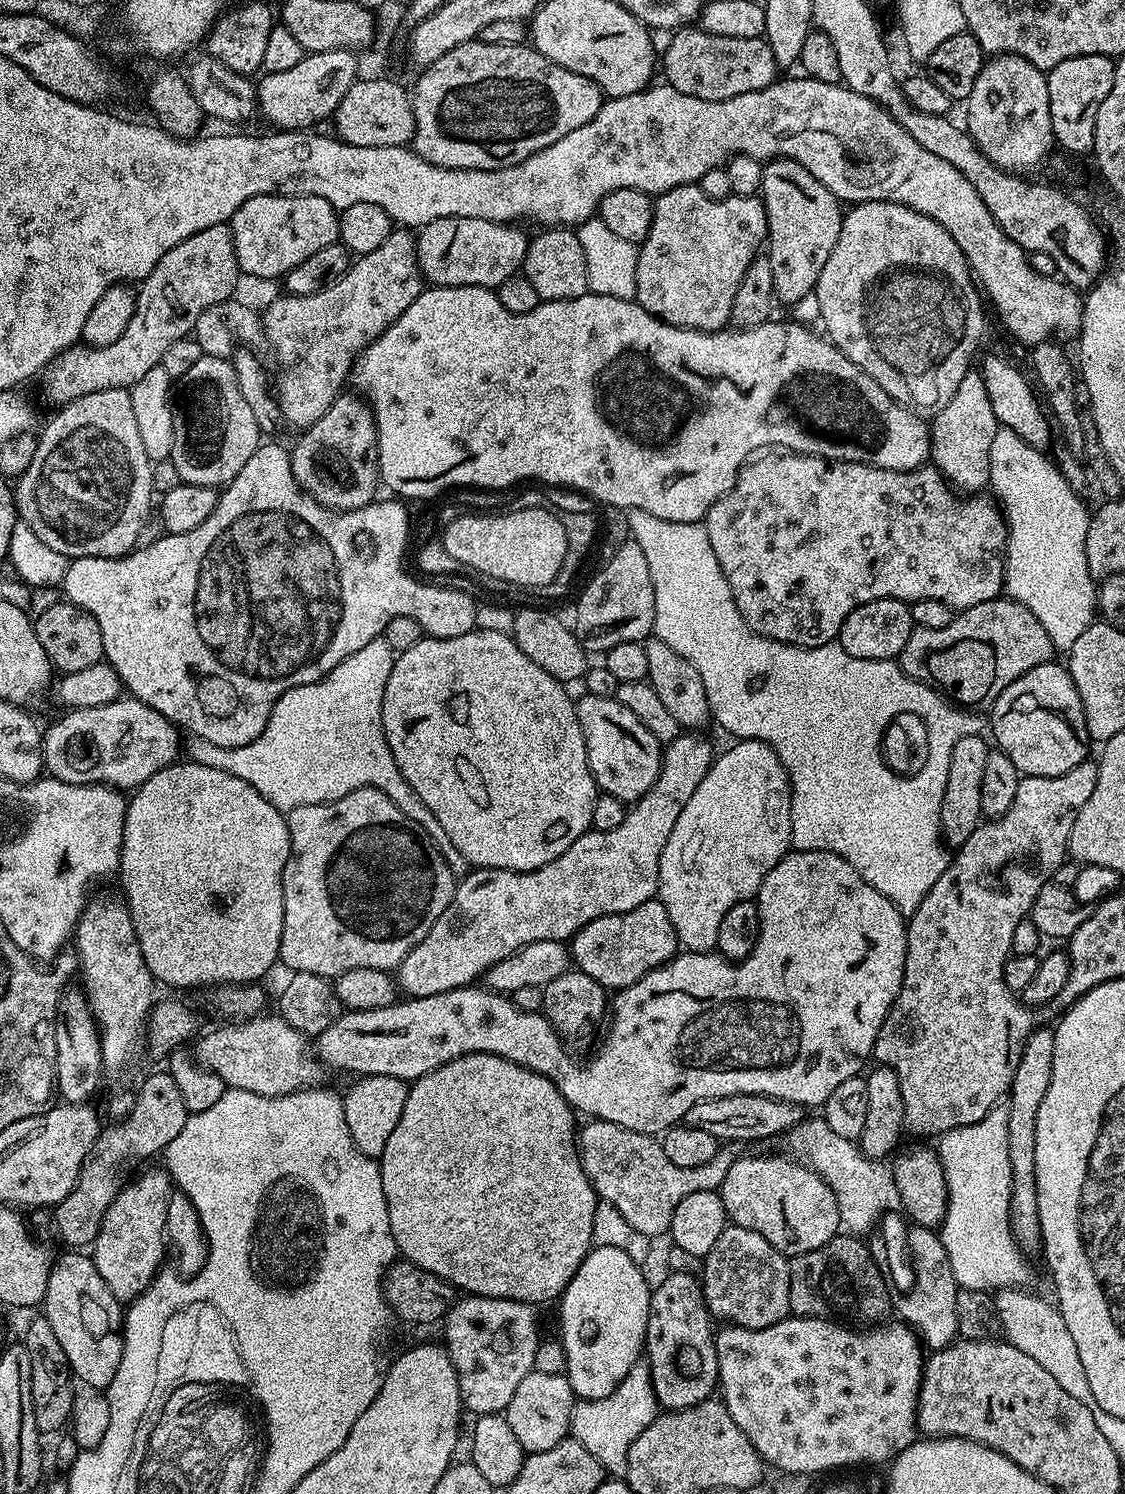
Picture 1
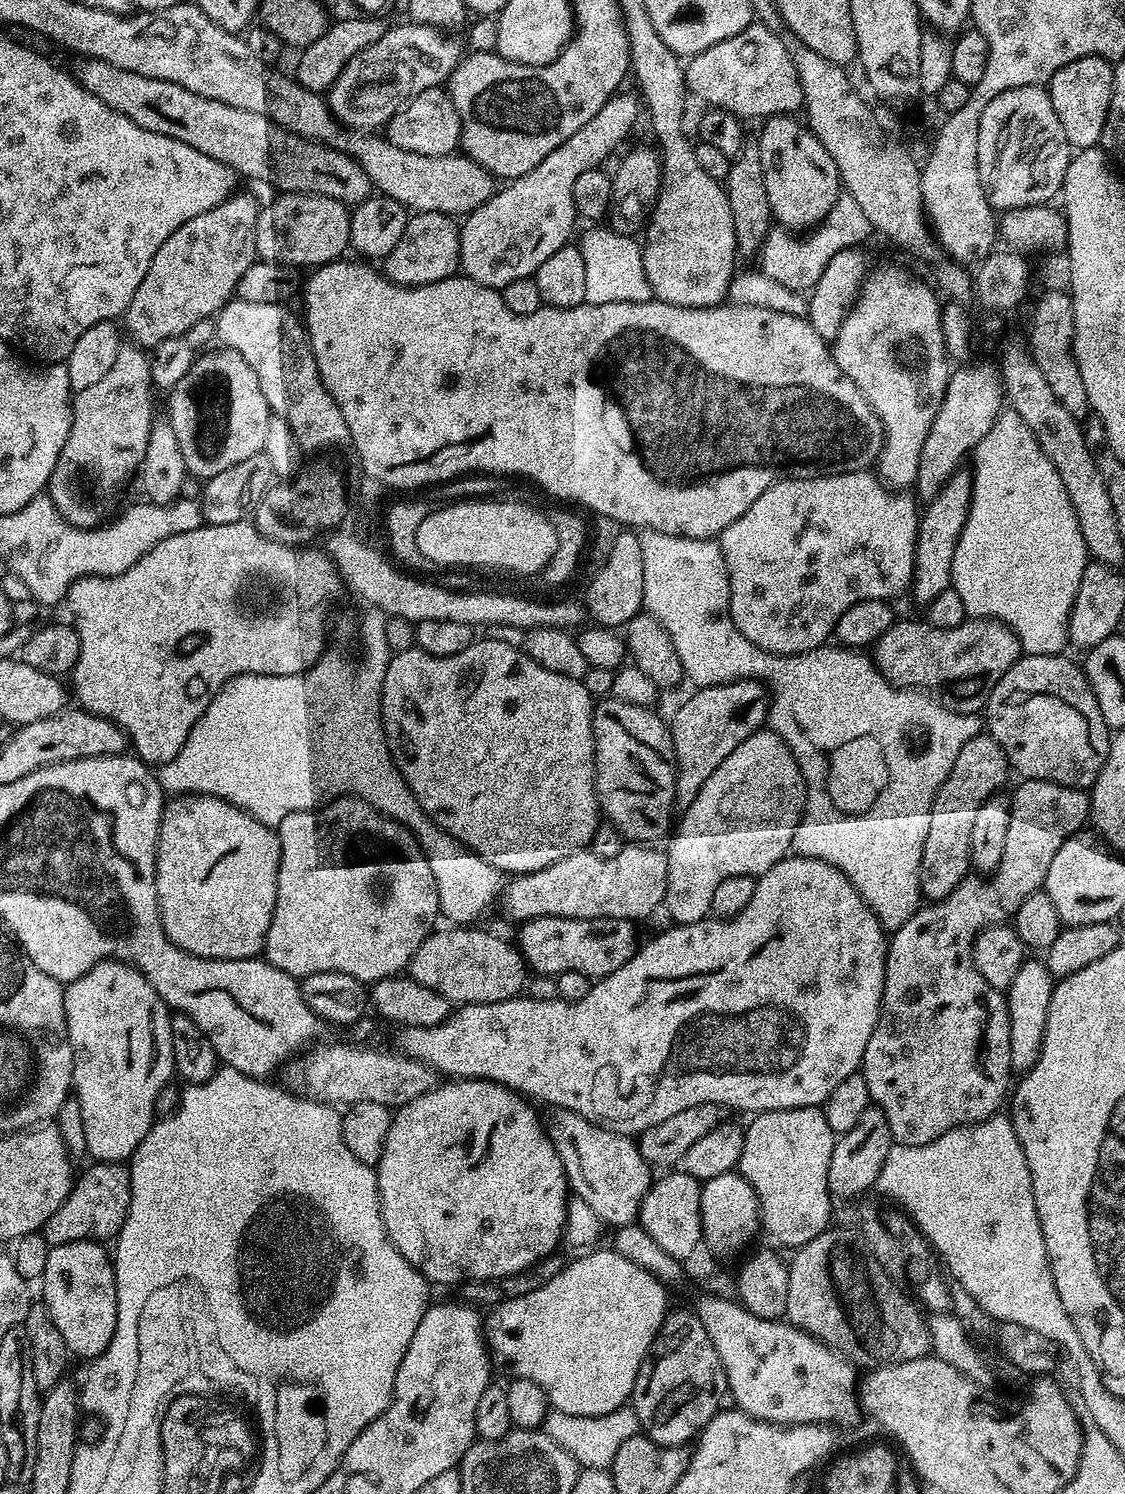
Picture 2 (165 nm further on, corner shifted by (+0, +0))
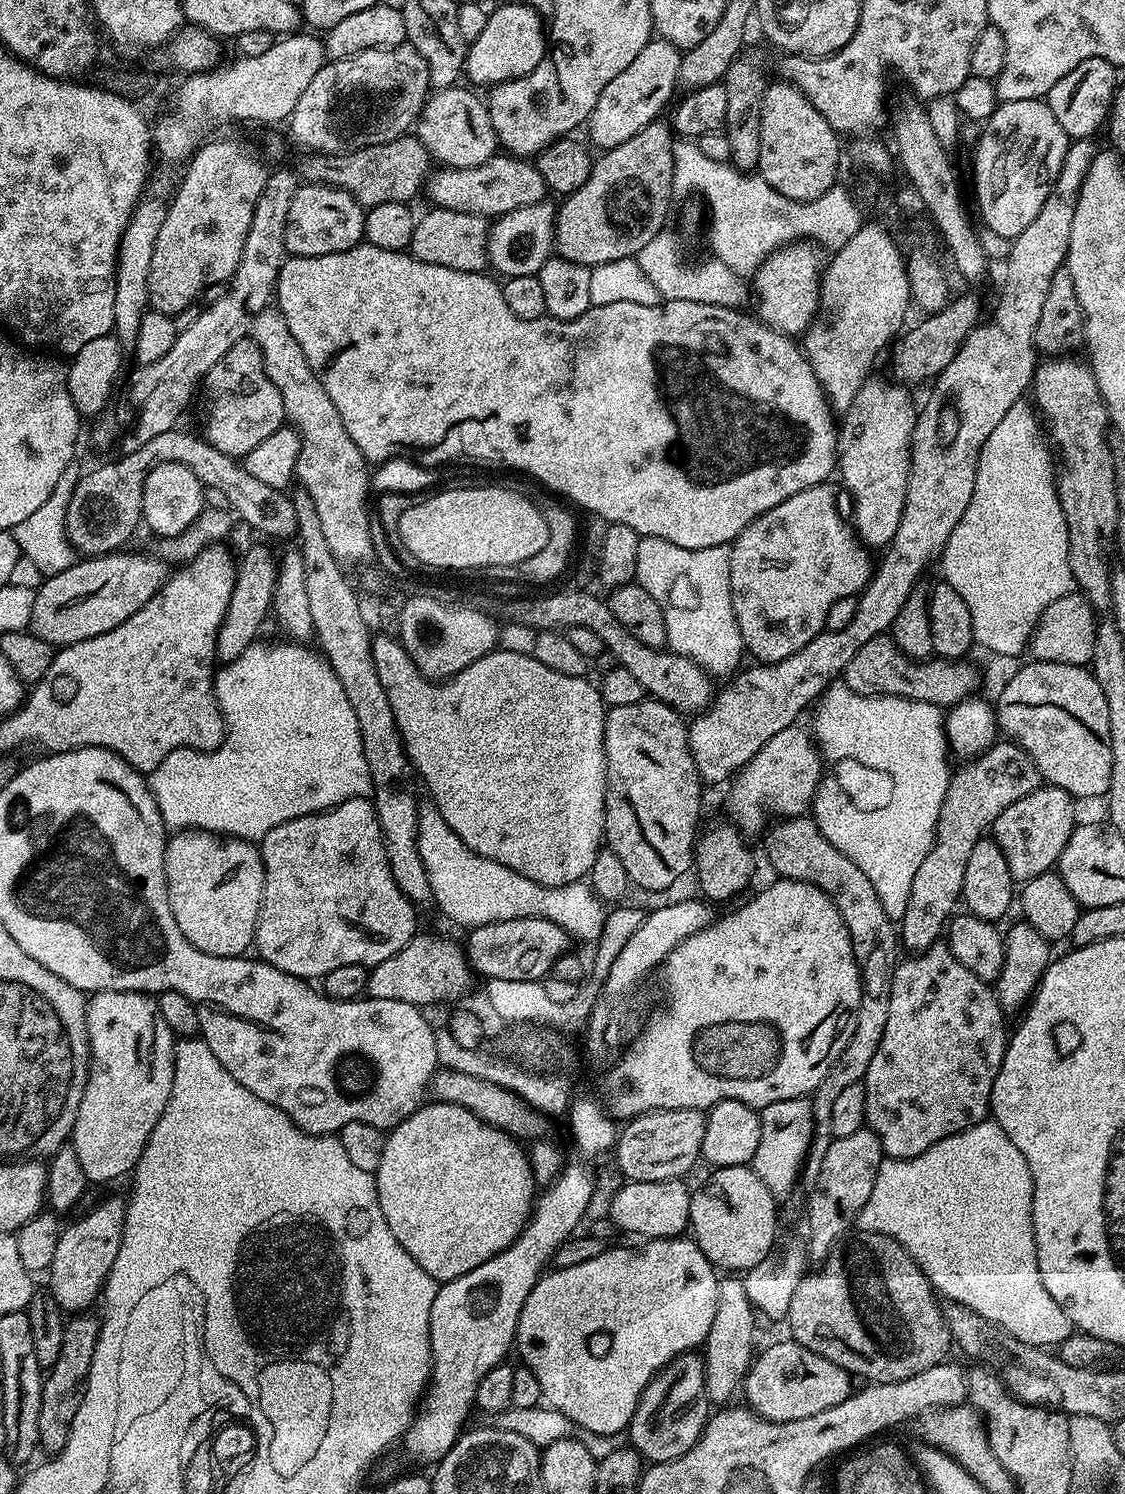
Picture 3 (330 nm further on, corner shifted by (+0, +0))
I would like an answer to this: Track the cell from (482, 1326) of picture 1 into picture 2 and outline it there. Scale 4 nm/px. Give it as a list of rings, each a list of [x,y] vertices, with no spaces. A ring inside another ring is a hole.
[[[592,1250],[587,1254],[577,1255],[580,1257],[573,1264],[572,1261],[565,1263],[564,1269],[558,1274],[554,1274],[554,1278],[550,1278],[550,1282],[547,1282],[546,1285],[539,1287],[538,1290],[531,1291],[530,1294],[504,1299],[487,1313],[489,1316],[486,1316],[486,1343],[493,1365],[497,1369],[505,1368],[510,1374],[509,1377],[517,1380],[529,1380],[538,1386],[542,1386],[549,1405],[555,1411],[578,1414],[579,1416],[610,1414],[629,1403],[638,1370],[647,1358],[648,1352],[652,1349],[652,1343],[656,1340],[661,1326],[664,1325],[664,1317],[670,1311],[670,1305],[668,1305],[669,1289],[660,1281],[654,1279],[645,1268],[634,1266],[634,1262],[622,1258],[614,1250],[607,1250],[608,1252],[596,1251]]]

